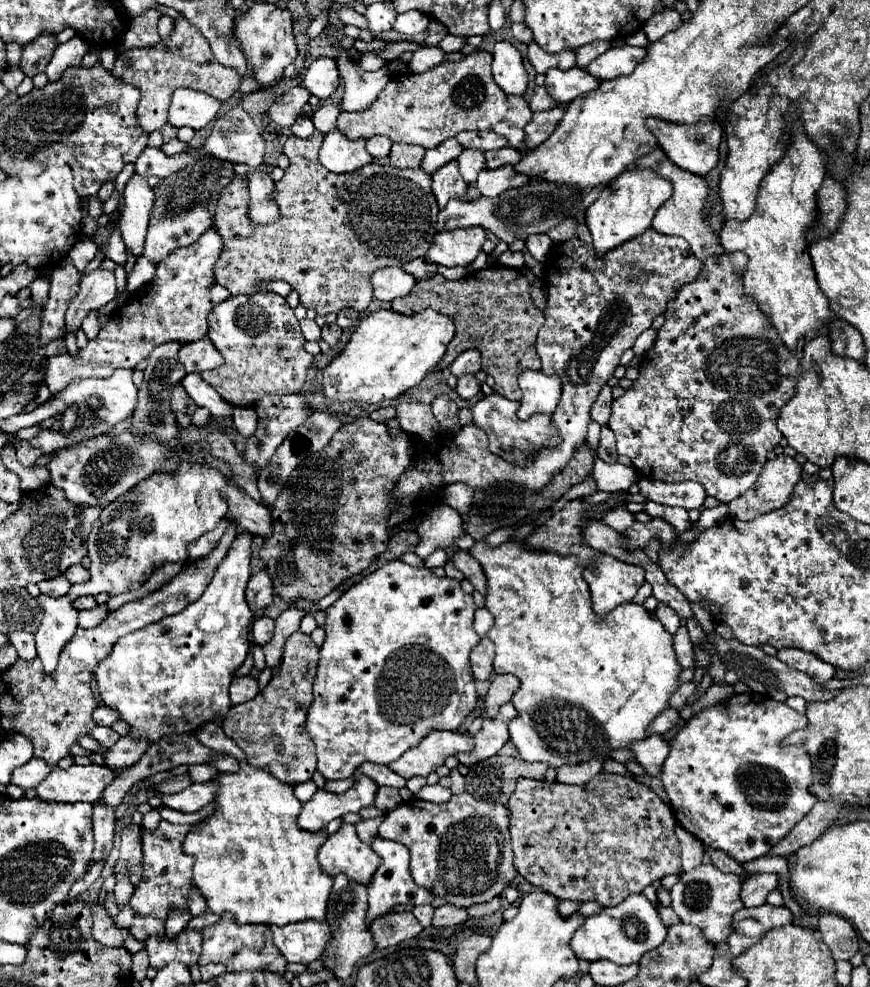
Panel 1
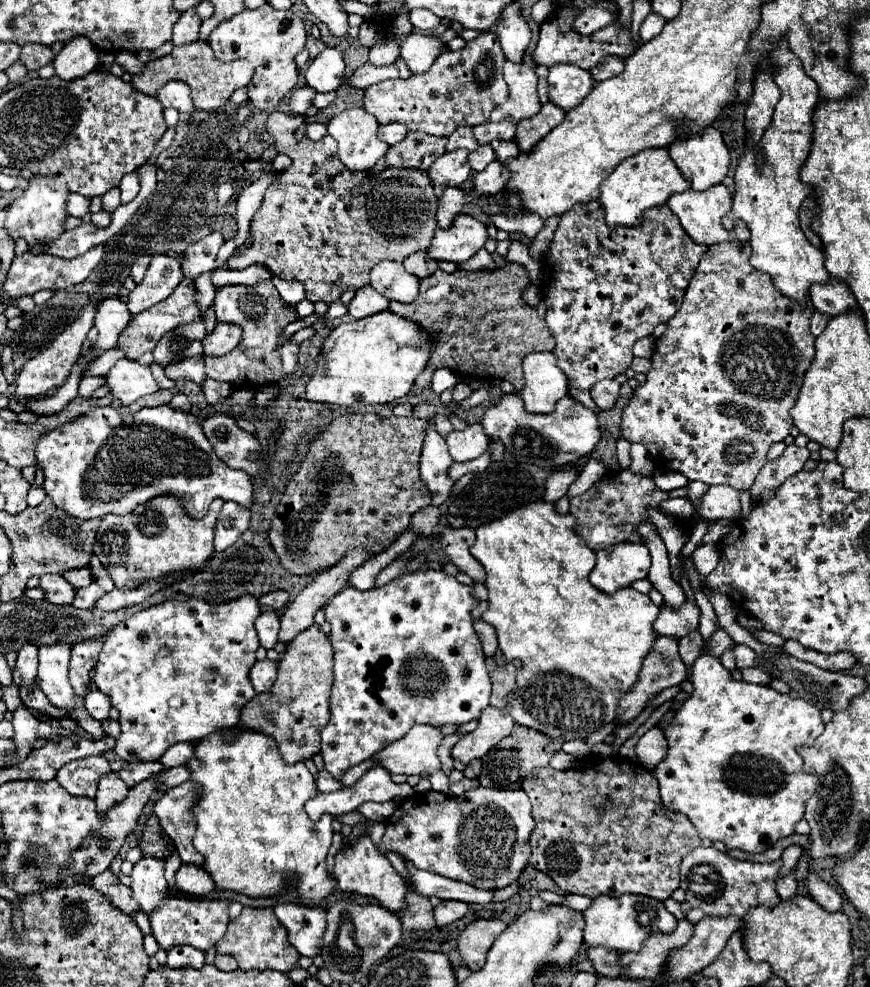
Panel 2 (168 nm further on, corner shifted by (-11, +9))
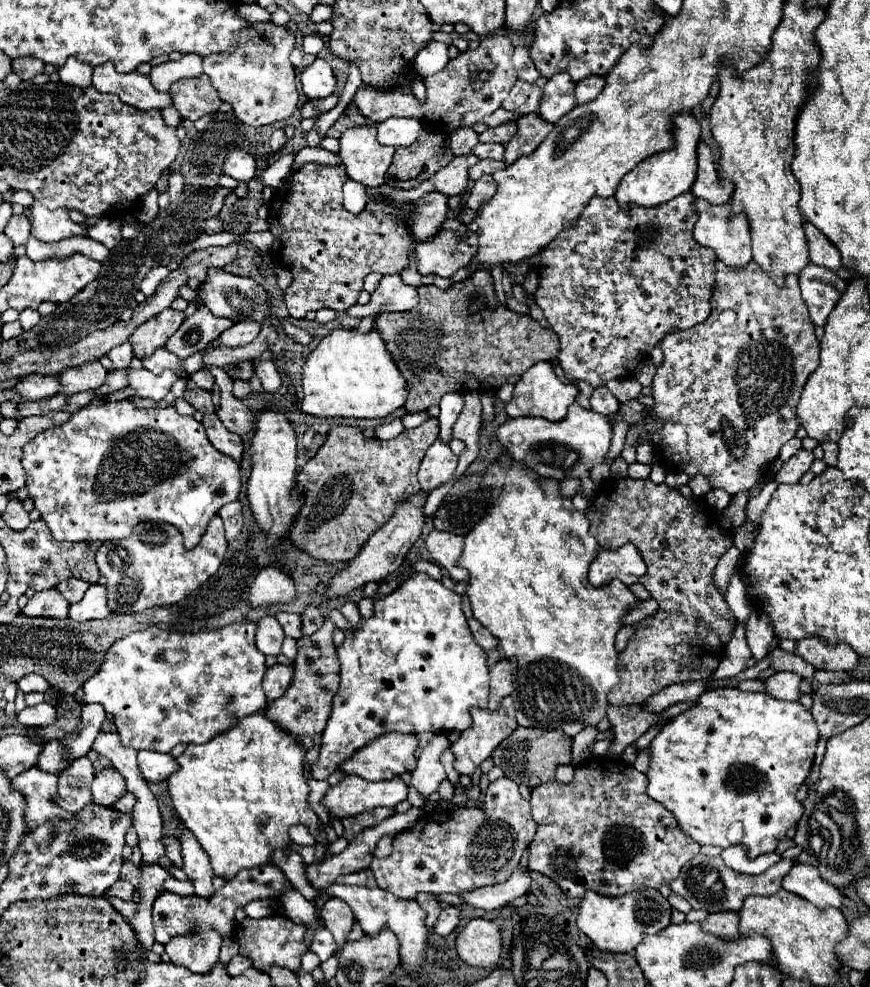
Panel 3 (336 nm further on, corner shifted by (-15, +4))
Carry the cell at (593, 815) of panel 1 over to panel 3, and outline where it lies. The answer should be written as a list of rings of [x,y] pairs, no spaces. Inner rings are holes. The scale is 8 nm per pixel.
[[[599,757],[589,765],[579,765],[571,783],[551,779],[531,789],[531,811],[537,833],[529,845],[529,869],[553,879],[567,897],[583,897],[585,891],[621,897],[647,887],[659,889],[663,883],[675,881],[683,865],[691,861],[701,847],[679,831],[675,817],[647,797],[645,789],[647,777],[619,757]]]

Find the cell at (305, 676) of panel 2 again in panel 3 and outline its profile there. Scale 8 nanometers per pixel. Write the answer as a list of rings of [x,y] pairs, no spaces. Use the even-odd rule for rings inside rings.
[[[325,621],[321,629],[309,637],[301,637],[297,641],[297,657],[293,661],[293,681],[287,687],[285,695],[271,701],[265,707],[267,719],[277,723],[283,731],[291,733],[299,741],[303,737],[321,735],[329,717],[331,717],[331,703],[335,689],[339,687],[339,661],[333,643],[333,629],[331,621]]]

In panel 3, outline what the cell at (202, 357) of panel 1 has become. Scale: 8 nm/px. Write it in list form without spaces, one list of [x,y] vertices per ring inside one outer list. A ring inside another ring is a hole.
[[[241,321],[229,327],[217,339],[217,343],[223,347],[243,347],[243,345],[249,345],[257,335],[259,335],[259,325],[255,321]]]

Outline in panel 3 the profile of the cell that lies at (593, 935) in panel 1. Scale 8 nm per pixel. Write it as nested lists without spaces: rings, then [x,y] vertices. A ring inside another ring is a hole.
[[[643,889],[621,895],[621,897],[603,897],[599,893],[587,891],[581,901],[577,927],[593,941],[593,945],[601,951],[609,953],[629,953],[633,951],[643,935],[659,933],[661,929],[671,925],[671,905],[669,901],[655,889]]]

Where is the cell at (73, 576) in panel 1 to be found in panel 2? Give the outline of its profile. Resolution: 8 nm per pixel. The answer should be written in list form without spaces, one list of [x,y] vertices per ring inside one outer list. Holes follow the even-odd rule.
[[[79,568],[79,570],[67,570],[63,572],[63,578],[73,586],[73,588],[83,588],[91,584],[91,570],[89,568]]]

